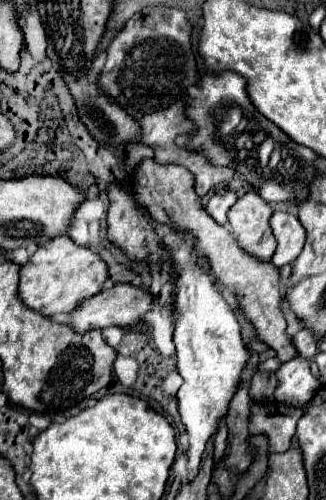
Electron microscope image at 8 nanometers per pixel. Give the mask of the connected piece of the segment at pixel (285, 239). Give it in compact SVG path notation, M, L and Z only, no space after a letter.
M274 212L270 218L270 228L278 242L276 254L272 256L272 264L276 268L284 264L292 264L300 256L306 240L300 220L288 212Z

